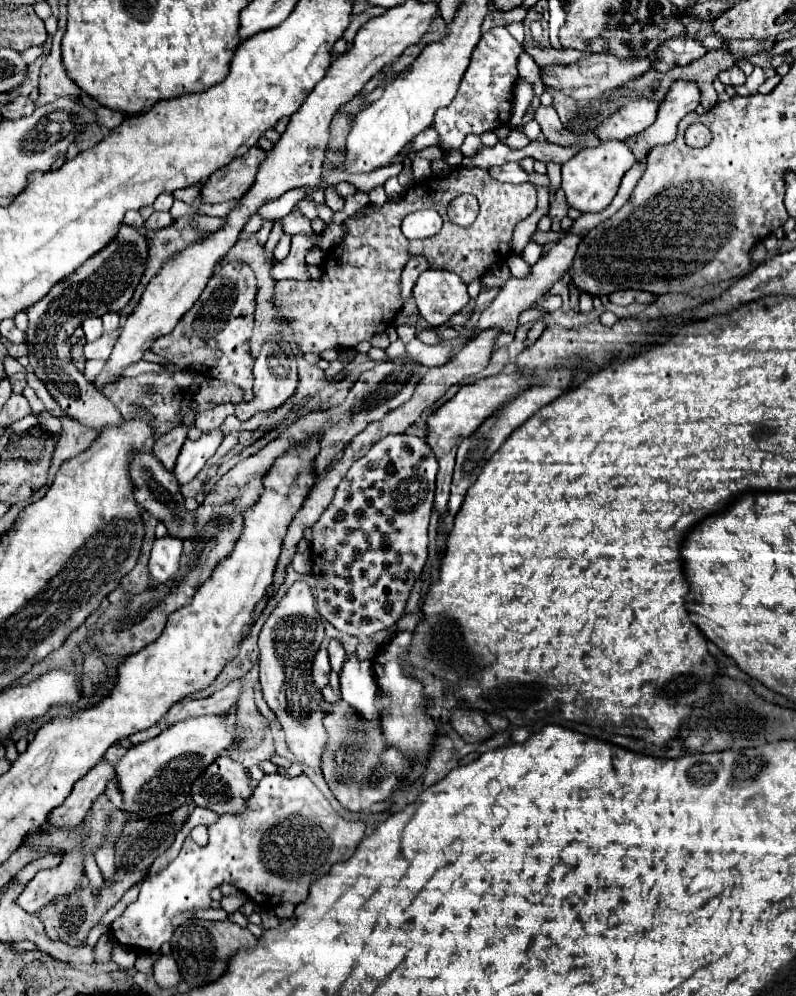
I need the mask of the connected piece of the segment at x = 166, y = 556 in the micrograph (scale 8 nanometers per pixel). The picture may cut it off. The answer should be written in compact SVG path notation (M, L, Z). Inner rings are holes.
M170 534L156 538L148 562L150 578L156 582L166 582L178 572L178 562L182 554L182 540Z

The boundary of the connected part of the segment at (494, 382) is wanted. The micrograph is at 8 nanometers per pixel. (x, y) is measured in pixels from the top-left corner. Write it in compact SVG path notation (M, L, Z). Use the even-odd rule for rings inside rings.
M520 372L498 374L498 376L484 378L484 380L476 380L472 384L462 386L454 398L450 398L444 406L440 406L436 412L432 412L428 416L426 442L434 450L434 454L438 458L438 464L440 464L440 470L438 470L438 476L436 476L436 500L434 500L434 506L440 510L440 516L444 514L444 510L448 506L448 494L450 494L450 482L452 482L452 472L454 472L456 450L458 450L462 438L470 436L494 410L504 406L504 402L508 402L512 396L526 390L526 386L528 386L528 378L524 374L520 374Z

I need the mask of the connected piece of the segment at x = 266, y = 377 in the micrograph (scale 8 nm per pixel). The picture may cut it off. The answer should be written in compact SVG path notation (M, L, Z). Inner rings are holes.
M268 342L262 346L262 352L254 364L254 398L252 398L252 402L236 404L234 416L244 422L244 420L250 420L252 416L256 416L260 412L274 410L274 408L282 406L296 392L296 386L298 386L296 358L292 354L286 354L278 342Z

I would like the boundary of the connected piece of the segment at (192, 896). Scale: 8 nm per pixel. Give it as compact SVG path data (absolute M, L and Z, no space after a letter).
M280 774L264 776L246 802L246 810L242 814L220 816L214 824L208 826L210 840L206 846L198 846L192 838L186 838L178 858L170 862L166 870L142 880L138 900L132 902L124 910L124 914L112 922L112 936L124 946L136 946L144 952L158 952L164 942L170 942L170 936L174 932L172 918L184 910L208 908L212 902L210 890L220 884L236 886L260 908L266 906L266 898L270 906L278 906L280 902L300 904L306 900L308 888L316 878L322 878L332 868L332 864L348 860L356 852L358 844L364 838L364 830L364 822L348 822L340 818L306 774L300 774L296 778L286 778Z

